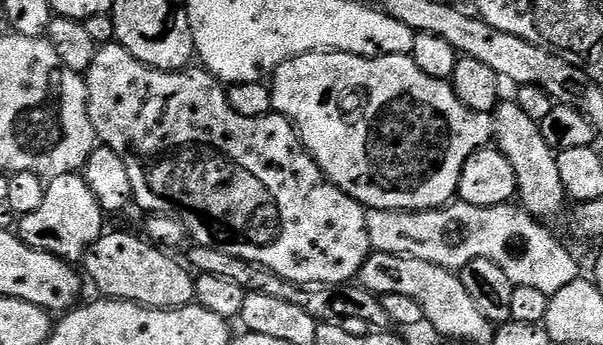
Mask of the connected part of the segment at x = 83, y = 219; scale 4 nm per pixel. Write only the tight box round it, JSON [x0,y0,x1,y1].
[18,172,106,262]

